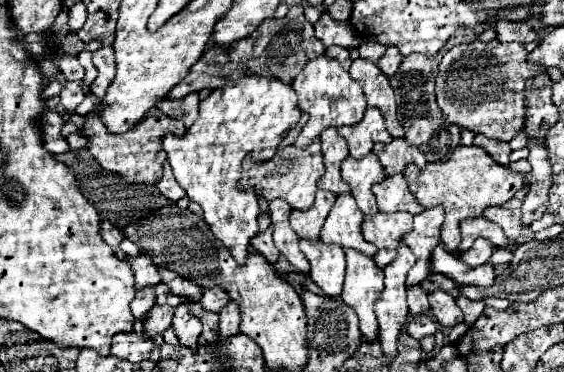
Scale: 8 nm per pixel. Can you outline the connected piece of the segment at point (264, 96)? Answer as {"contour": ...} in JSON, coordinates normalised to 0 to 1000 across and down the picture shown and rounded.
{"contour":[[[434,202],[424,218],[406,218],[399,234],[378,239],[353,282],[353,320],[324,368],[293,363],[289,374],[289,401],[296,406],[296,433],[307,449],[314,492],[339,540],[356,551],[363,573],[360,589],[420,707],[434,707],[438,659],[459,621],[456,524],[420,503],[427,433],[438,411],[449,411],[456,433],[480,427],[509,352],[527,336],[530,315],[527,250],[512,223],[498,223],[484,207]]]}

